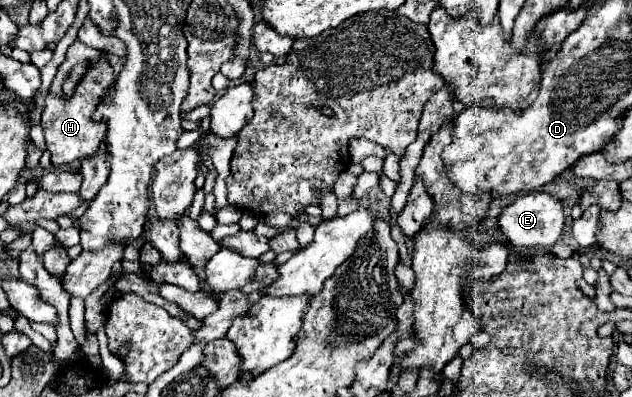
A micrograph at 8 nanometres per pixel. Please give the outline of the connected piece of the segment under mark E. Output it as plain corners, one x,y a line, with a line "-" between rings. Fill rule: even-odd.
529,192
527,196
517,198
499,216
499,228
515,250
553,246
563,232
563,222
565,222
565,214
563,214
561,202
555,196
545,192

